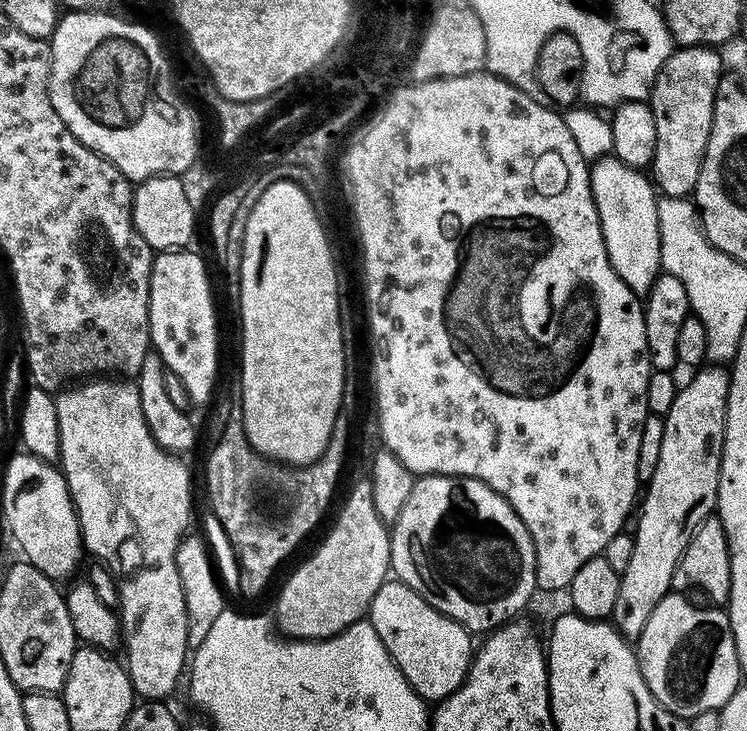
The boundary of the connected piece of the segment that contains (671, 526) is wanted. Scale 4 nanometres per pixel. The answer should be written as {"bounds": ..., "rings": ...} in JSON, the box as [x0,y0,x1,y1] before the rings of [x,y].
{"bounds":[610,366,730,642],"rings":[[[704,366],[697,372],[700,373],[685,388],[683,385],[677,391],[674,406],[663,416],[658,466],[638,508],[640,521],[634,531],[630,566],[626,566],[620,577],[618,602],[614,602],[610,620],[629,642],[640,639],[650,614],[654,614],[654,606],[673,591],[674,570],[690,542],[692,531],[716,512],[730,372],[724,366]]]}

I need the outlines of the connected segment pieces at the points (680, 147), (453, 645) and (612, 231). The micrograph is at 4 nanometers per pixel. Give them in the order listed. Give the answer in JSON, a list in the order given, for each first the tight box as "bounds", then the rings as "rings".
[{"bounds":[650,44,725,198],"rings":[[[696,44],[693,48],[677,47],[652,85],[650,105],[657,144],[650,163],[650,176],[663,195],[688,198],[696,191],[702,158],[706,154],[706,142],[714,122],[714,102],[725,71],[716,52],[719,51],[715,47],[702,44]]]},{"bounds":[370,578,473,702],"rings":[[[395,578],[384,583],[372,599],[370,622],[398,670],[426,702],[444,700],[462,686],[472,664],[473,637],[458,622],[434,610],[410,586]]]},{"bounds":[588,154,662,294],"rings":[[[612,154],[597,159],[591,165],[588,177],[610,266],[630,290],[647,294],[662,271],[656,205],[658,192],[653,181],[639,167],[627,165]]]}]

